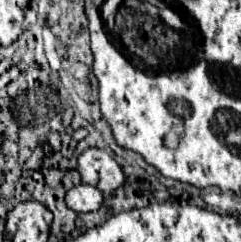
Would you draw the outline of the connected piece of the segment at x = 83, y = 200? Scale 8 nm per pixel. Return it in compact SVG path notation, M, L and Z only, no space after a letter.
M81 182L81 184L73 186L67 192L65 202L75 212L95 212L103 204L103 192L93 188L93 186L89 186L89 184L85 184L85 182Z

